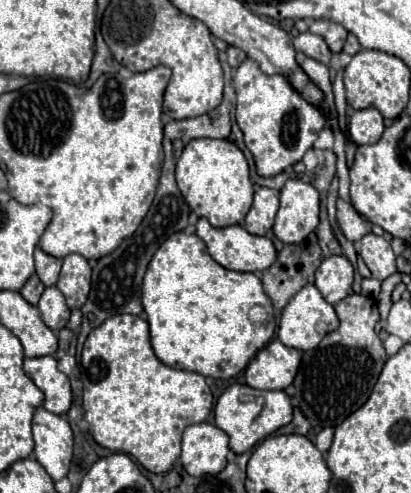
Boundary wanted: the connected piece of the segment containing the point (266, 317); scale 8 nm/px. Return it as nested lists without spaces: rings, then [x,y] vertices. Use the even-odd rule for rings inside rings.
[[[194,233],[170,235],[154,253],[142,283],[142,305],[148,315],[152,349],[156,357],[174,369],[196,371],[204,377],[230,379],[246,369],[248,361],[272,339],[276,330],[272,301],[254,273],[236,273],[218,265]]]

